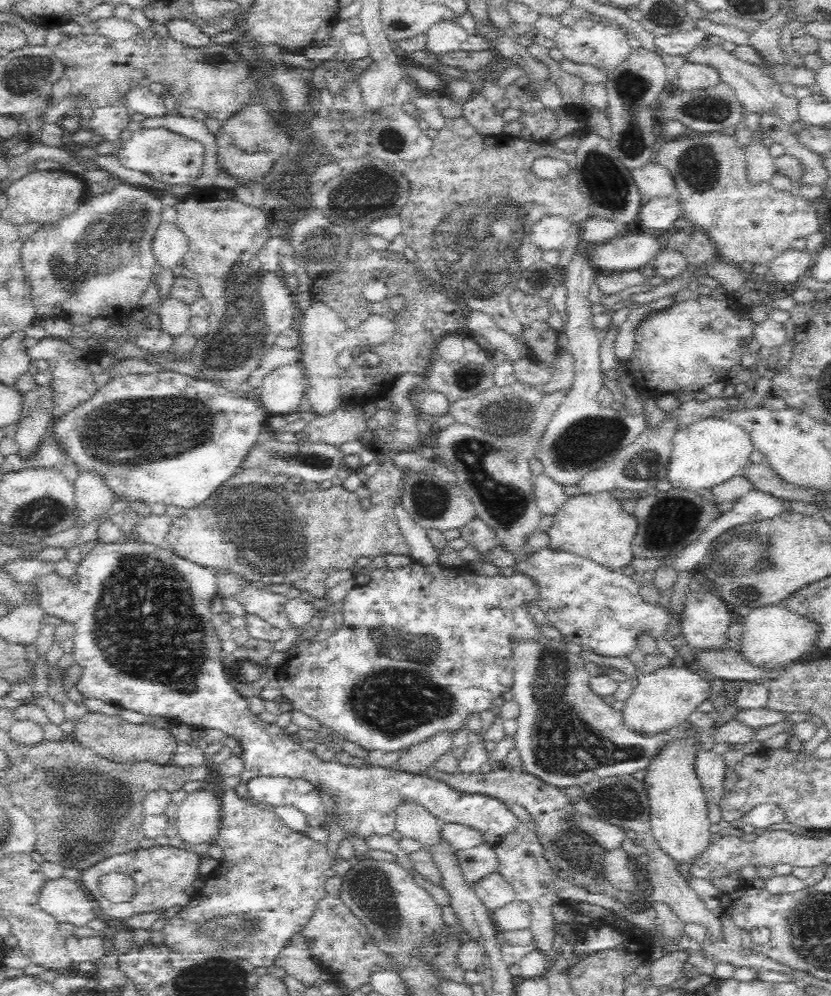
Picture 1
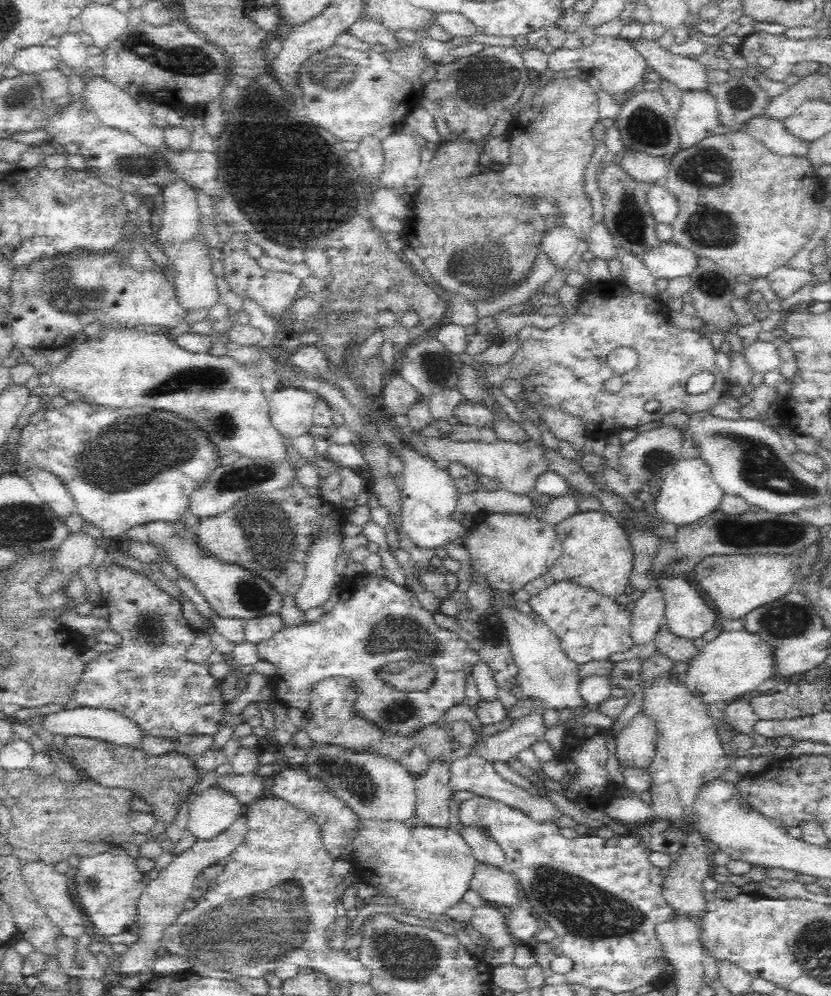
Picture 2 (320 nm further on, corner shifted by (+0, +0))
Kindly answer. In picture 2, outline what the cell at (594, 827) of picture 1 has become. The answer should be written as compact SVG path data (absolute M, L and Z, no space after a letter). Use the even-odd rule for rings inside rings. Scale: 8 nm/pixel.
M468 754L464 758L456 759L449 766L450 769L450 787L452 790L468 790L473 794L493 798L498 802L507 804L508 806L520 810L526 816L529 816L536 822L558 822L562 811L554 803L540 794L534 794L530 792L528 788L522 788L516 784L510 783L506 779L503 779L494 769L491 762L484 760L476 754Z

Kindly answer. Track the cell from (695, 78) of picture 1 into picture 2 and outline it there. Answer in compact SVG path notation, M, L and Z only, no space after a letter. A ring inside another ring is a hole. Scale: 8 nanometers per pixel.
M686 89L681 98L681 107L675 115L679 133L680 149L694 147L700 140L714 133L732 132L730 127L718 123L717 102L712 89Z

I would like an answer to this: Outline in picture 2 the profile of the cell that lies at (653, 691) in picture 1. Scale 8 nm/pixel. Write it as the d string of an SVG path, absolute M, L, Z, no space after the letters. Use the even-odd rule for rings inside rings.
M644 709L639 710L615 741L618 764L646 769L656 756L656 721Z

